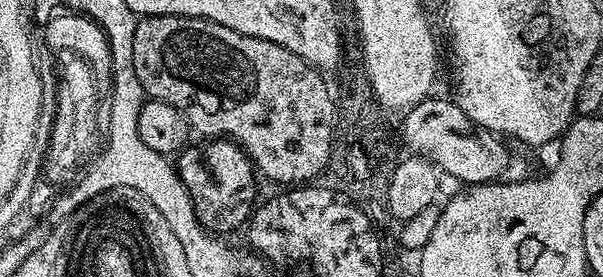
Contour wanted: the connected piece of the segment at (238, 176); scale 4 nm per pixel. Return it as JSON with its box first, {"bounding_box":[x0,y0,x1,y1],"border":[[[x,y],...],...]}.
{"bounding_box":[177,138,255,234],"border":[[[213,138],[203,146],[186,147],[177,161],[178,176],[184,182],[200,224],[214,234],[225,234],[248,221],[255,206],[254,165],[240,145],[228,138]]]}

